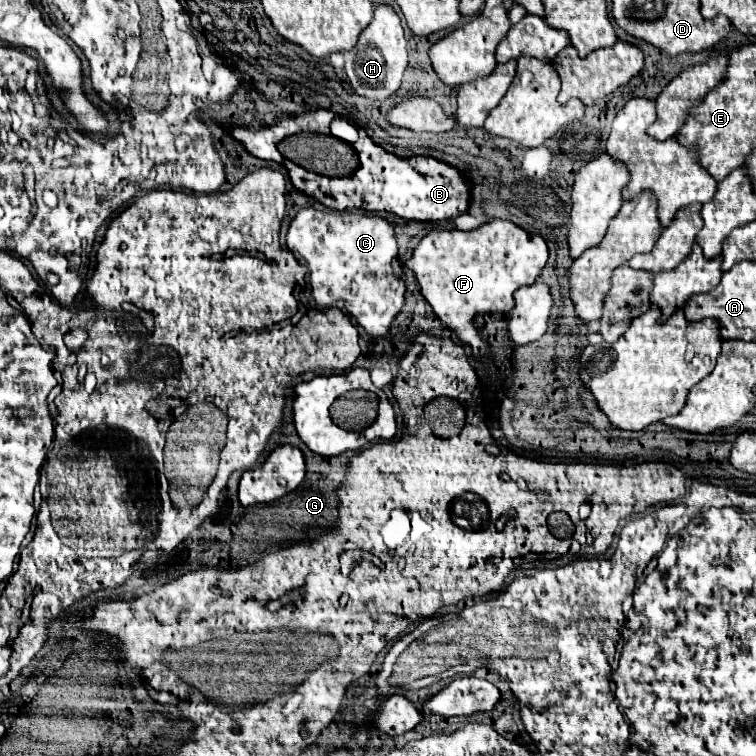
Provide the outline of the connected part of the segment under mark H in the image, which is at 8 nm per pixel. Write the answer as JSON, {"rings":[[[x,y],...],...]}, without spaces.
{"rings":[[[376,6],[374,18],[368,24],[366,30],[362,30],[358,44],[354,50],[344,54],[346,58],[346,74],[350,80],[352,90],[358,96],[370,98],[370,100],[386,100],[392,96],[402,82],[402,74],[408,66],[408,52],[406,52],[406,38],[404,30],[400,26],[398,14],[390,6]]]}

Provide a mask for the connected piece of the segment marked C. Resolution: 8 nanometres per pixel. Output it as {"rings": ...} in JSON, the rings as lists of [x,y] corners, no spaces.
{"rings":[[[304,208],[290,224],[286,246],[308,266],[312,296],[318,306],[346,310],[372,336],[386,336],[390,332],[392,320],[404,306],[406,290],[404,280],[392,272],[398,246],[390,222],[378,216],[366,216],[358,210],[336,214]]]}

